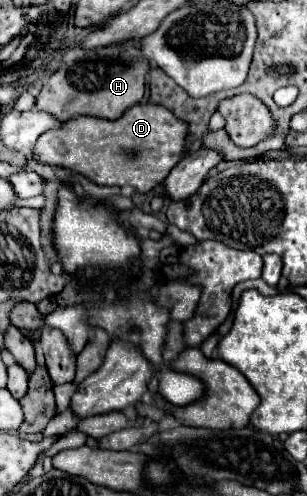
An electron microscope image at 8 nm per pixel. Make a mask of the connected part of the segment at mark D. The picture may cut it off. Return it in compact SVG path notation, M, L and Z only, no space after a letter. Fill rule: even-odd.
M137 104L119 120L101 120L78 116L59 128L47 130L37 140L37 160L49 166L69 168L91 178L95 184L133 186L149 192L159 186L171 168L187 152L187 122L179 120L171 110L155 104Z

